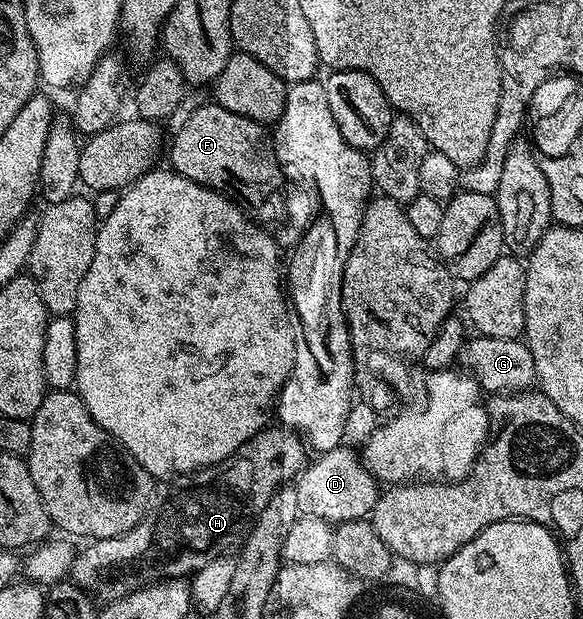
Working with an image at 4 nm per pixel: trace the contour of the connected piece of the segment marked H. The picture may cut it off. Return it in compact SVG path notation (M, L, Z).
M278 424L272 425L270 428L259 430L248 442L241 444L241 448L237 448L237 452L233 452L225 461L219 463L218 466L205 466L201 470L176 477L174 480L168 481L163 491L154 495L153 501L147 507L147 513L143 515L142 520L133 528L129 528L129 532L125 532L121 536L113 536L112 538L97 538L86 543L87 546L83 551L81 549L74 555L74 562L69 573L70 581L76 582L86 594L98 600L100 603L115 602L119 598L124 598L127 594L132 594L135 590L140 590L142 586L151 586L155 582L161 582L164 578L187 578L194 576L198 570L205 568L205 564L209 564L215 558L221 558L228 555L236 548L242 547L243 541L247 539L247 533L251 531L251 527L255 524L255 517L261 512L261 508L265 508L268 500L275 495L284 484L290 483L292 479L300 474L304 466L309 461L309 450L302 438L293 430L286 429Z

